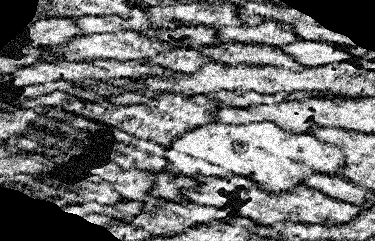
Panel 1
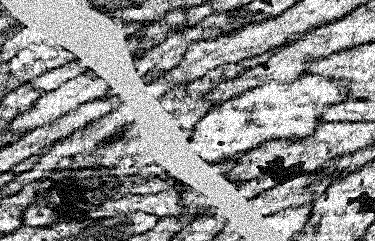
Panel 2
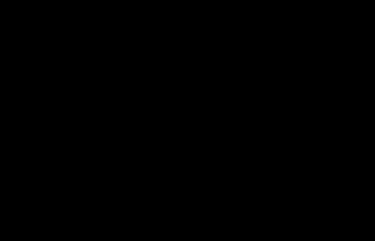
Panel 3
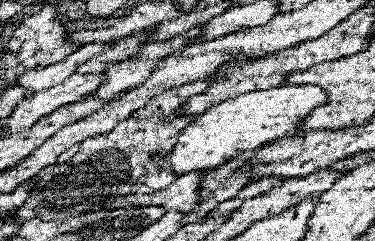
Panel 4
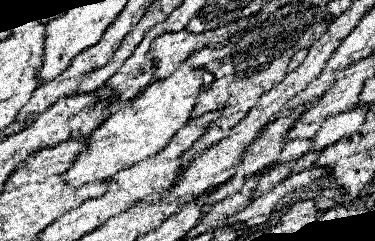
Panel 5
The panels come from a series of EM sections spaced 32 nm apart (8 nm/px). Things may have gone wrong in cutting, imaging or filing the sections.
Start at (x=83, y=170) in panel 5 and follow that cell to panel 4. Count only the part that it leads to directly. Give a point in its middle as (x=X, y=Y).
(x=249, y=122)

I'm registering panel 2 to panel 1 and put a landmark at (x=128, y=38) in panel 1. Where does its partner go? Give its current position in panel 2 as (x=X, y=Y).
(x=91, y=78)

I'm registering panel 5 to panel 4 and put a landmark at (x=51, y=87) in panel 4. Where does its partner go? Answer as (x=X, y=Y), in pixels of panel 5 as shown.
(x=328, y=119)

